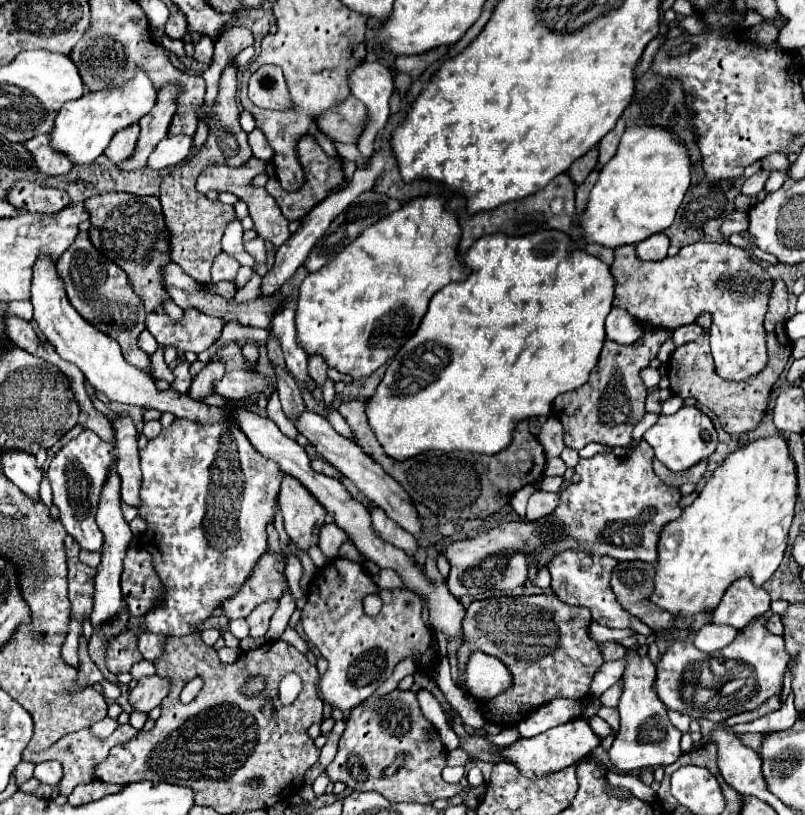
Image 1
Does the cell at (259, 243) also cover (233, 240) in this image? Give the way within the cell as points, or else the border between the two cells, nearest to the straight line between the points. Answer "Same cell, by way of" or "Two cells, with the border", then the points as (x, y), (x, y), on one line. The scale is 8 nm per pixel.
Two cells, with the border (244, 242), (244, 246), (247, 250), (247, 253), (249, 253), (249, 255), (253, 257), (254, 262), (256, 262), (257, 266)

